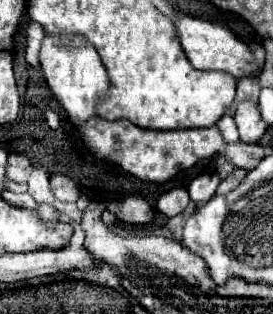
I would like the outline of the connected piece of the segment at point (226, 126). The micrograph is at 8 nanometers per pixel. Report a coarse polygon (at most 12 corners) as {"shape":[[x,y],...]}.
{"shape":[[232,115],[218,121],[224,141],[238,141],[238,127]]}

